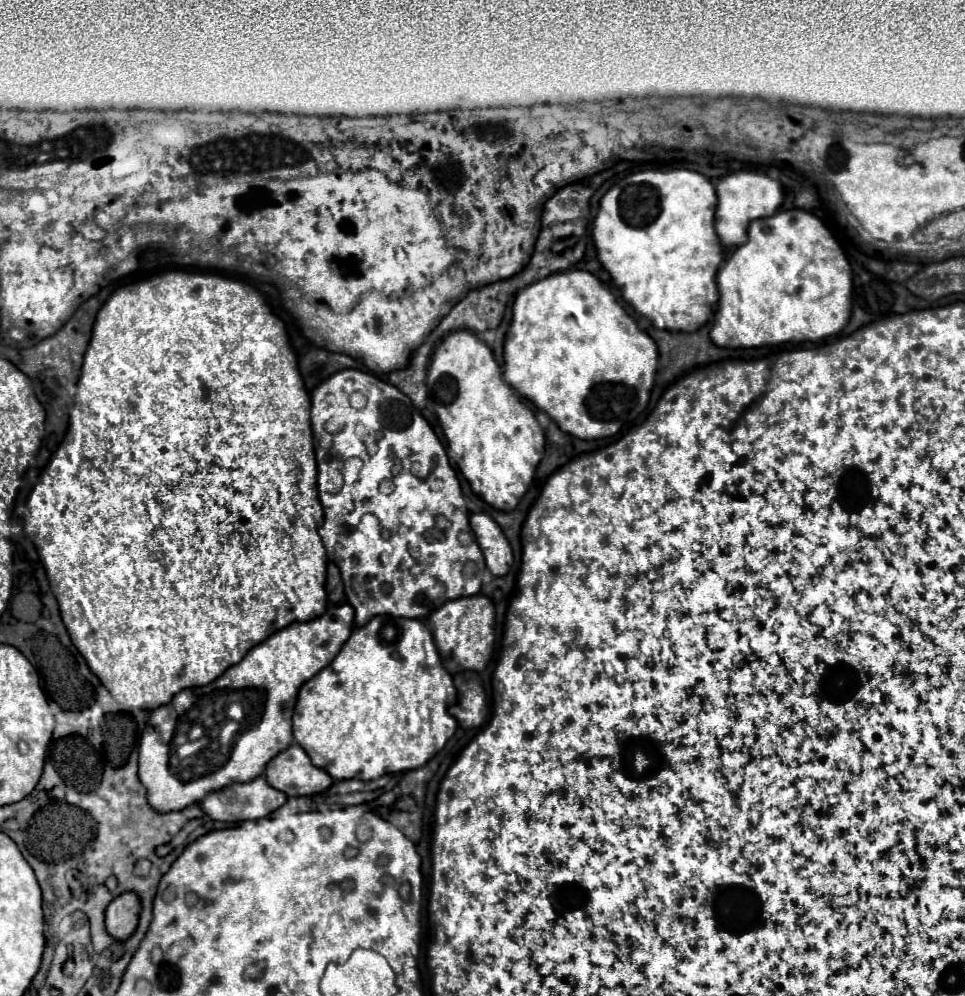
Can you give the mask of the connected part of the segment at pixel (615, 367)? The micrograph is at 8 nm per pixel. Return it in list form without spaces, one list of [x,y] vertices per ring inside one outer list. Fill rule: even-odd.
[[[565,270],[523,288],[513,304],[513,320],[503,342],[505,380],[520,396],[547,412],[555,424],[580,440],[613,438],[645,410],[658,364],[657,344],[641,332],[611,290],[591,272]]]

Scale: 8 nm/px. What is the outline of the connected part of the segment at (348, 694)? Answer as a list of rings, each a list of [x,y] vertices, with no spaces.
[[[373,616],[367,624],[357,626],[353,630],[353,634],[349,636],[349,640],[343,644],[341,652],[335,656],[335,660],[329,666],[325,666],[315,678],[311,678],[309,682],[305,682],[301,686],[299,698],[297,698],[295,710],[293,710],[293,736],[303,746],[303,750],[309,754],[309,758],[313,760],[313,764],[319,766],[319,768],[323,768],[325,772],[329,772],[333,780],[337,780],[337,782],[351,780],[351,778],[357,778],[357,780],[373,780],[373,778],[379,778],[383,774],[395,774],[395,772],[405,772],[405,770],[419,768],[419,766],[423,766],[429,758],[433,758],[447,744],[447,740],[457,730],[457,720],[449,714],[449,708],[455,704],[453,702],[453,696],[455,696],[455,702],[457,702],[457,690],[453,686],[451,674],[441,664],[441,658],[439,658],[439,652],[435,648],[431,630],[421,620],[417,620],[417,618]]]

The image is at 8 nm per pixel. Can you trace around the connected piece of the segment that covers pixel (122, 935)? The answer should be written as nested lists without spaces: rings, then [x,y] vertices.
[[[123,892],[121,896],[117,896],[107,906],[107,912],[105,912],[107,932],[117,940],[129,938],[137,928],[139,910],[141,910],[141,902],[135,892]]]

